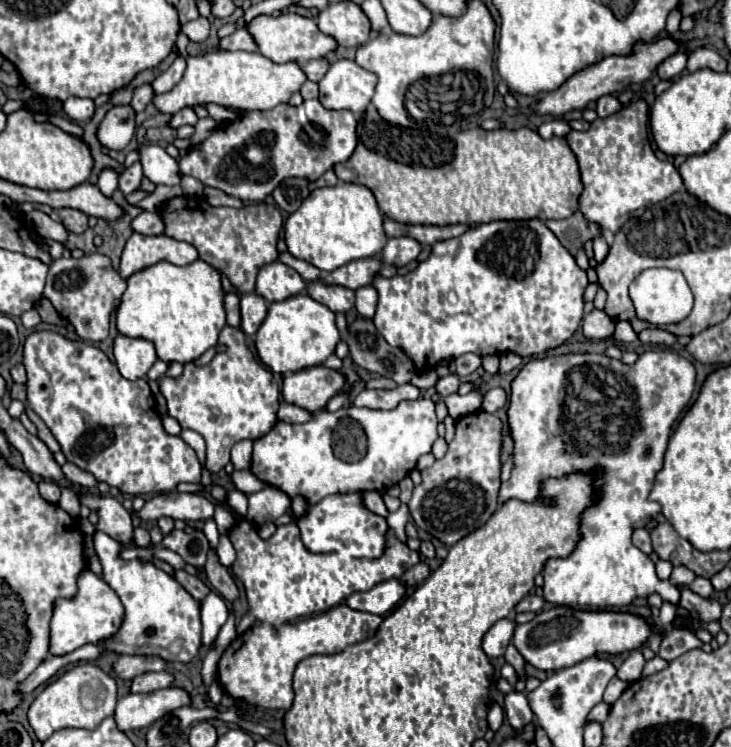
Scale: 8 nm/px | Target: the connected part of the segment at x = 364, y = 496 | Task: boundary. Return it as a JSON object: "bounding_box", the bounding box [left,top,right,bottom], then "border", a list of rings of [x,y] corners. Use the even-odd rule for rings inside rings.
{"bounding_box":[361,491,387,517],"border":[[[365,491],[365,493],[361,493],[361,503],[363,503],[363,507],[367,507],[375,515],[381,515],[381,517],[387,515],[385,503],[383,503],[383,499],[381,499],[381,495],[377,491]]]}

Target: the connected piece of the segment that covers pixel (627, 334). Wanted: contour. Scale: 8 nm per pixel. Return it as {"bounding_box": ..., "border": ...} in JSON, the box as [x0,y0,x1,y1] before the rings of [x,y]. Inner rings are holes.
{"bounding_box":[613,321,635,341],"border":[[[617,321],[615,331],[613,331],[615,341],[635,341],[635,333],[631,329],[629,321]]]}

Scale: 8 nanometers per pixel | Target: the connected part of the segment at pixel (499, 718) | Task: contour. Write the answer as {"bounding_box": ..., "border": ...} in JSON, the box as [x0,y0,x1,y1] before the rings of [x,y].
{"bounding_box":[489,703,503,731],"border":[[[495,703],[493,707],[491,707],[491,711],[489,711],[489,727],[493,729],[493,731],[497,731],[499,727],[501,727],[501,723],[503,723],[503,709]]]}

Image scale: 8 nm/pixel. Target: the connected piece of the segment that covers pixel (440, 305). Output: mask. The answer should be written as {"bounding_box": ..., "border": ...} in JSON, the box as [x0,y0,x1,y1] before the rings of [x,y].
{"bounding_box":[373,219,589,373],"border":[[[541,219],[489,221],[489,223],[481,223],[481,225],[471,225],[467,229],[467,233],[463,233],[463,237],[453,237],[451,241],[437,241],[431,247],[431,255],[423,263],[419,263],[417,269],[409,271],[407,275],[395,275],[391,279],[377,277],[373,281],[373,287],[379,293],[379,305],[377,305],[373,323],[389,345],[403,349],[411,357],[411,361],[415,363],[415,369],[421,373],[433,369],[441,359],[455,359],[463,353],[475,353],[475,355],[483,357],[483,355],[501,355],[501,353],[513,351],[513,353],[519,353],[521,357],[531,357],[535,353],[545,353],[547,349],[561,345],[575,333],[575,329],[579,327],[579,323],[583,319],[583,293],[585,293],[587,283],[589,283],[587,273],[577,265],[575,257],[571,257],[571,253],[567,253],[567,249],[563,249],[563,245],[559,245],[559,239],[555,237],[555,233],[551,233],[551,229],[547,229],[547,225]]]}

